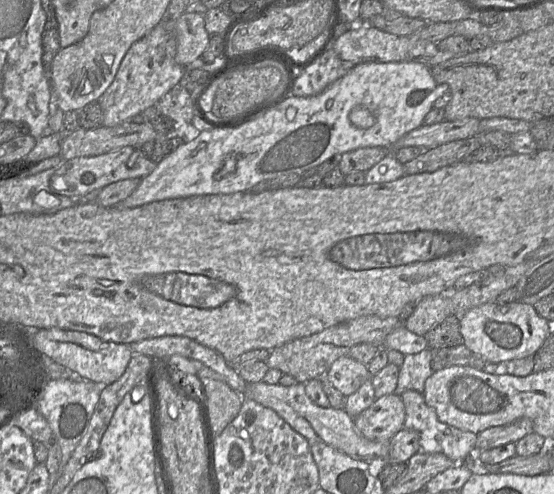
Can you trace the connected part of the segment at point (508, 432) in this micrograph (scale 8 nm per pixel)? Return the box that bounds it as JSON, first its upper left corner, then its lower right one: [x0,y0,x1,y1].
[476,418,533,450]

